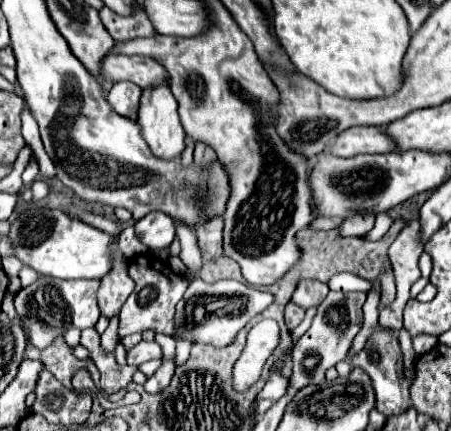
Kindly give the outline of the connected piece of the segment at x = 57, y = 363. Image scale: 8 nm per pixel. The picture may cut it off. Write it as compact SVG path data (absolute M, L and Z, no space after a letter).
M59 335L47 349L37 349L29 343L27 351L25 351L25 357L43 361L47 365L47 371L51 371L69 389L73 389L71 379L79 369L88 369L94 382L99 382L101 377L101 373L91 360L79 360L73 357L73 353L67 347L63 335Z

